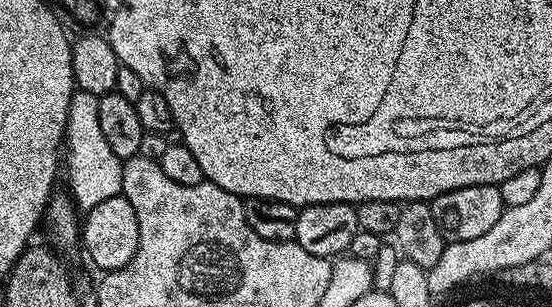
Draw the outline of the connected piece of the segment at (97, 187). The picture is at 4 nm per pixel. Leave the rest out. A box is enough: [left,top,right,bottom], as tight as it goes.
[63,89,124,212]

